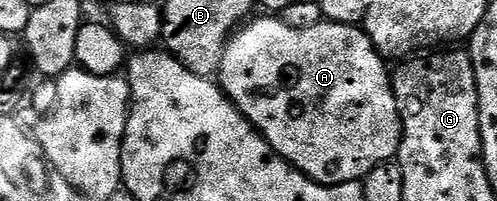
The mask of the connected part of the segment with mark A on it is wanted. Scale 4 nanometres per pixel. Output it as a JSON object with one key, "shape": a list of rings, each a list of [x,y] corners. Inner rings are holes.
{"shape":[[[257,16],[233,34],[233,39],[229,42],[220,64],[218,84],[223,89],[224,94],[232,100],[236,110],[267,139],[273,151],[285,157],[294,168],[308,176],[309,181],[317,181],[320,185],[344,185],[347,181],[359,182],[367,177],[374,167],[391,162],[400,151],[400,134],[402,132],[400,112],[398,111],[396,96],[392,90],[390,69],[384,66],[386,64],[385,58],[376,50],[374,43],[368,38],[368,34],[364,32],[363,28],[355,25],[339,25],[333,21],[323,20],[314,27],[299,29],[293,25],[288,25],[279,16],[264,16],[268,17],[258,18],[259,16]]]}

